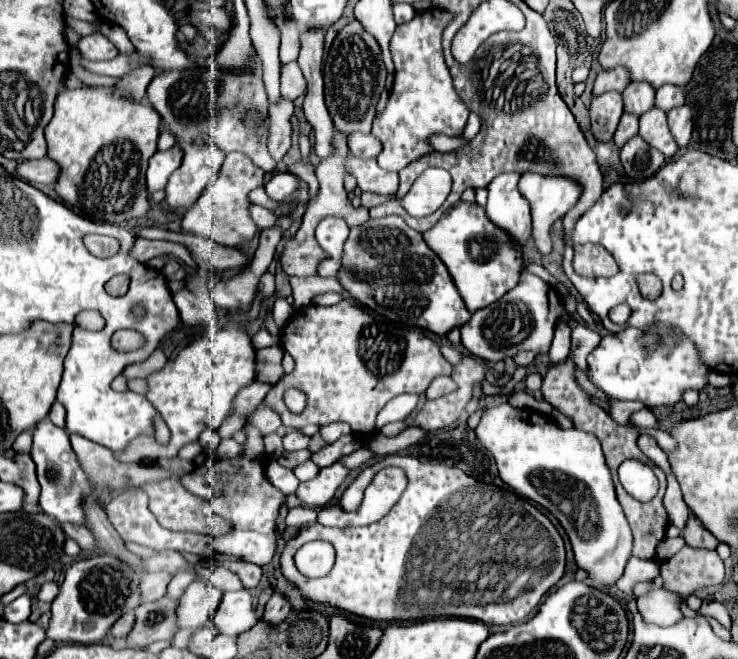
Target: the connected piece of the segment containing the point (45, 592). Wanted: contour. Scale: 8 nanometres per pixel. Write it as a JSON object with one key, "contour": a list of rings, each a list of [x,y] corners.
{"contour":[[[48,581],[48,583],[44,583],[42,587],[40,587],[40,593],[38,593],[38,599],[40,601],[54,601],[54,597],[56,597],[56,591],[58,591],[58,585],[54,583],[54,581]]]}

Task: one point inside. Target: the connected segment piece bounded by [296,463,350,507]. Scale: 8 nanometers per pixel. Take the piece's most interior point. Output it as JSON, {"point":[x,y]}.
{"point":[318,492]}

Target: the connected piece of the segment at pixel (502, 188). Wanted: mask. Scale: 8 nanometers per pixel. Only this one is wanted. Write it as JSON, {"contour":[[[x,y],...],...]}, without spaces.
{"contour":[[[510,171],[492,179],[488,185],[486,213],[500,229],[508,231],[518,245],[526,245],[532,233],[532,215],[526,197],[518,191],[520,173]]]}

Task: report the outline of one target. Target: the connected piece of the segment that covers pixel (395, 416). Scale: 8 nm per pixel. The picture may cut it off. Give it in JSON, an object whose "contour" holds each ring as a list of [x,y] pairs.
{"contour":[[[404,393],[390,399],[382,409],[382,413],[378,413],[378,429],[390,421],[402,421],[404,417],[408,417],[416,409],[418,401],[420,401],[420,395],[416,393]]]}

